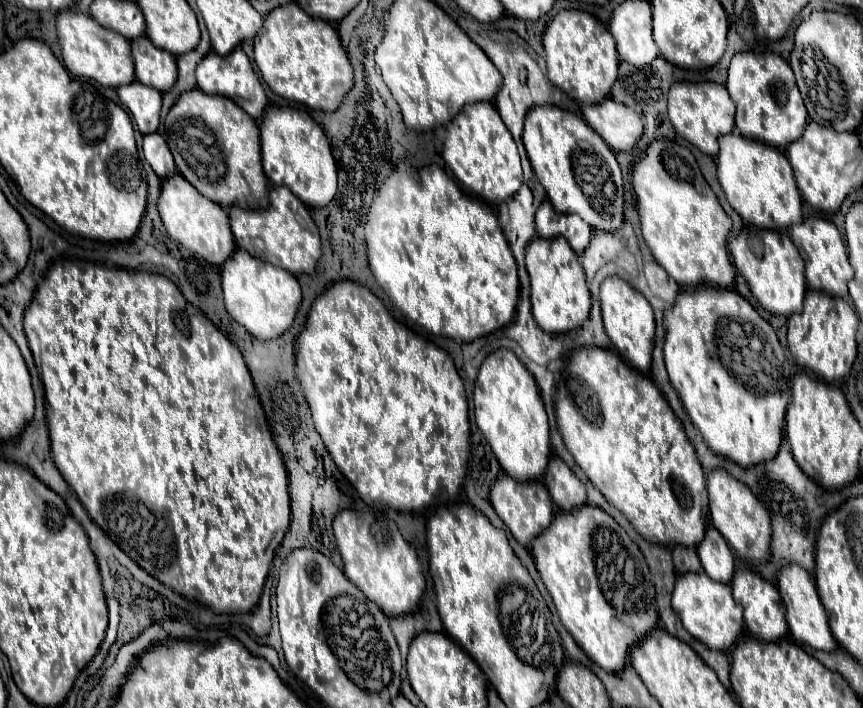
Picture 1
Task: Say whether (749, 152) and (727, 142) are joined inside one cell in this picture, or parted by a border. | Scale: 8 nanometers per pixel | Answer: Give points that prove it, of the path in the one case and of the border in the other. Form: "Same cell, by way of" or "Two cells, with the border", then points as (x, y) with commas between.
Same cell, by way of (738, 144)

